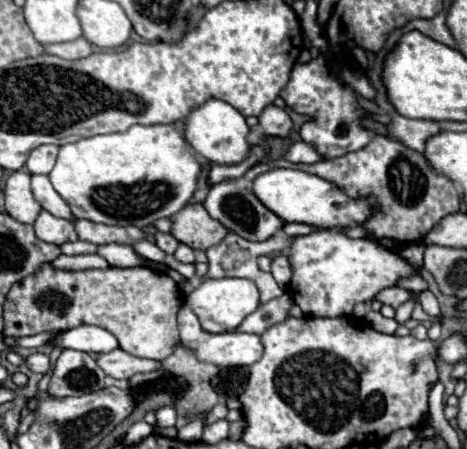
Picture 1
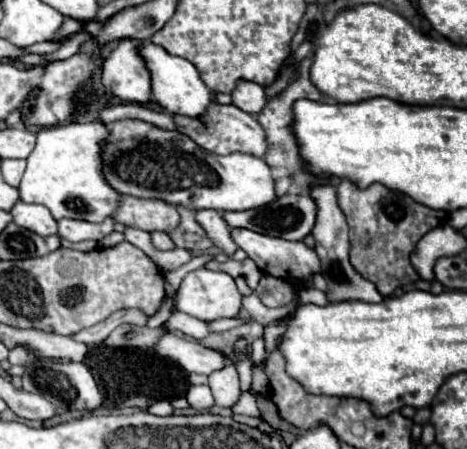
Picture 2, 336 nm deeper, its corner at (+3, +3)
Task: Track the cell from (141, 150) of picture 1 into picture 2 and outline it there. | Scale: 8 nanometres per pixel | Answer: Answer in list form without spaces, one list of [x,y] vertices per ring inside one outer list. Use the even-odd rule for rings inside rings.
[[[100,122],[64,124],[56,128],[42,128],[36,134],[36,146],[26,158],[26,172],[18,184],[20,200],[26,204],[46,206],[54,220],[78,218],[88,222],[102,222],[118,208],[120,194],[102,180],[102,160],[98,156],[108,126]]]

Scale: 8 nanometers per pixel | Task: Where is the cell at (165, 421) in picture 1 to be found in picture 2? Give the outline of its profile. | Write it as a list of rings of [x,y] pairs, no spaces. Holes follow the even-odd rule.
[[[190,386],[186,398],[188,398],[190,406],[198,408],[198,410],[206,410],[206,408],[214,406],[214,398],[212,398],[212,392],[208,386]]]

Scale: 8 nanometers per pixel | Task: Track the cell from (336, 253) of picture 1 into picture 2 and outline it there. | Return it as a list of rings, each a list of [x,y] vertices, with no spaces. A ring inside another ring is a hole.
[[[232,228],[230,236],[236,242],[236,246],[242,248],[248,254],[248,258],[254,260],[256,266],[262,272],[272,274],[276,278],[282,278],[286,282],[306,280],[312,272],[320,272],[320,264],[318,264],[316,252],[312,248],[308,248],[304,242],[290,242],[290,240],[282,240],[282,238],[258,234],[258,232],[248,230],[248,228]]]

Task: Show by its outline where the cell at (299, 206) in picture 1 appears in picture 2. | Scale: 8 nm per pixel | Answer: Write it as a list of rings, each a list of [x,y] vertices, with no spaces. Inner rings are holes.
[[[116,120],[102,144],[104,180],[122,196],[164,200],[188,210],[250,210],[276,200],[274,178],[262,158],[250,154],[206,154],[178,130],[164,130],[144,120]]]

